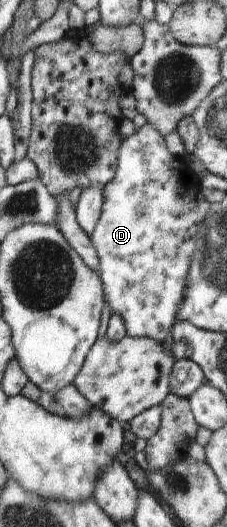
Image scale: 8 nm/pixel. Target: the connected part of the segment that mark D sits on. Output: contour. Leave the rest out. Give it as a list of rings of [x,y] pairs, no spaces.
[[[145,124],[140,127],[136,133],[128,136],[121,142],[117,154],[117,167],[113,179],[105,184],[102,188],[103,205],[101,215],[97,220],[95,229],[91,232],[90,240],[95,248],[98,257],[98,274],[102,279],[104,298],[113,314],[121,316],[124,321],[127,336],[135,338],[151,338],[163,343],[165,337],[172,331],[173,324],[177,321],[176,315],[183,301],[184,291],[186,288],[186,277],[190,266],[190,257],[194,248],[194,239],[200,223],[207,215],[207,210],[211,205],[205,199],[202,188],[199,185],[187,186],[187,171],[189,167],[186,160],[181,157],[175,157],[169,153],[165,145],[165,138],[151,125]]]

